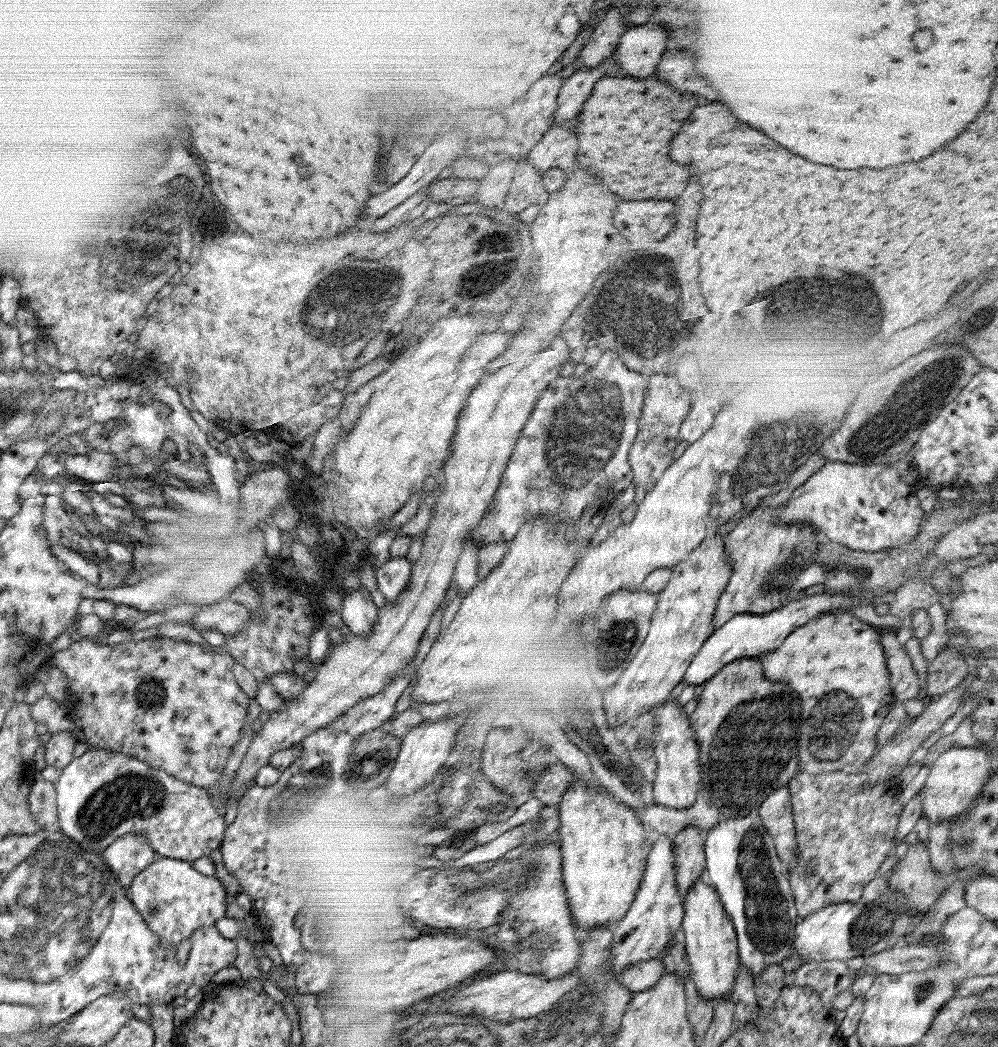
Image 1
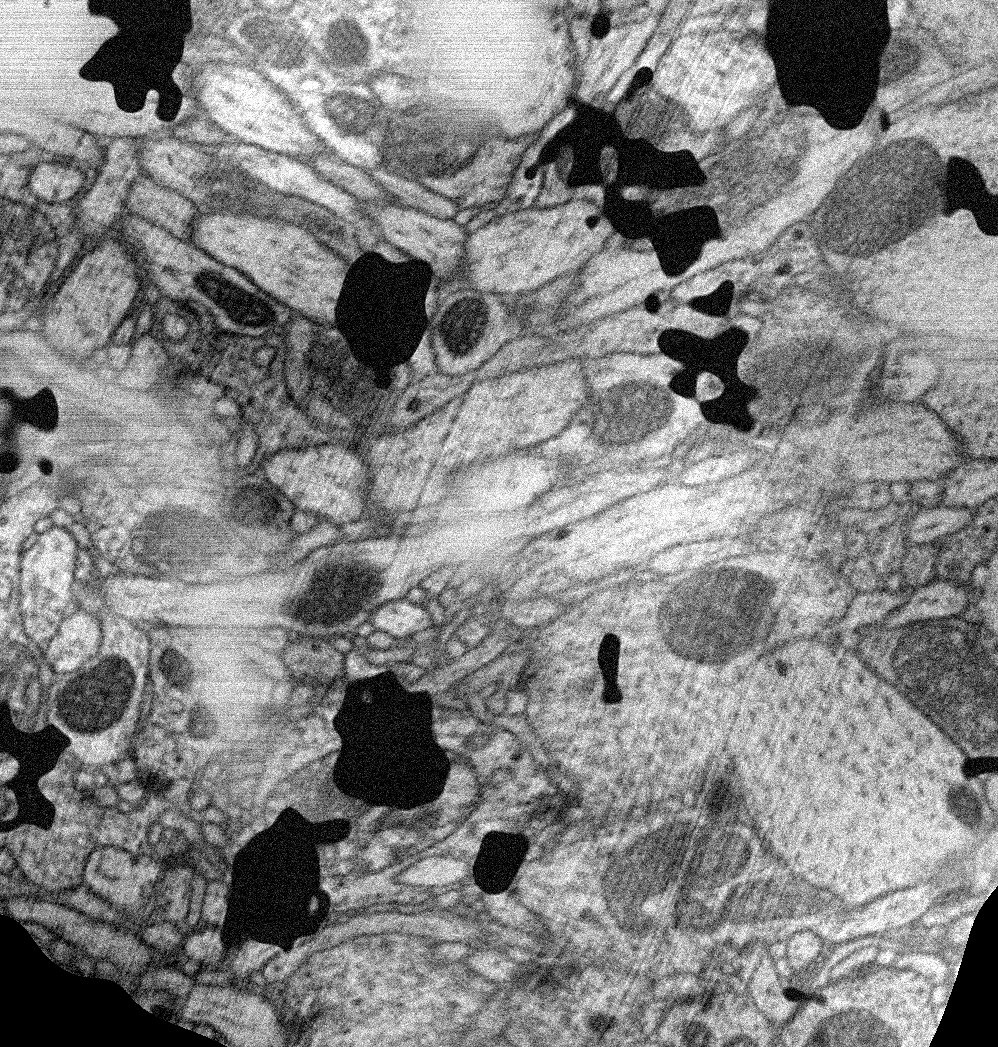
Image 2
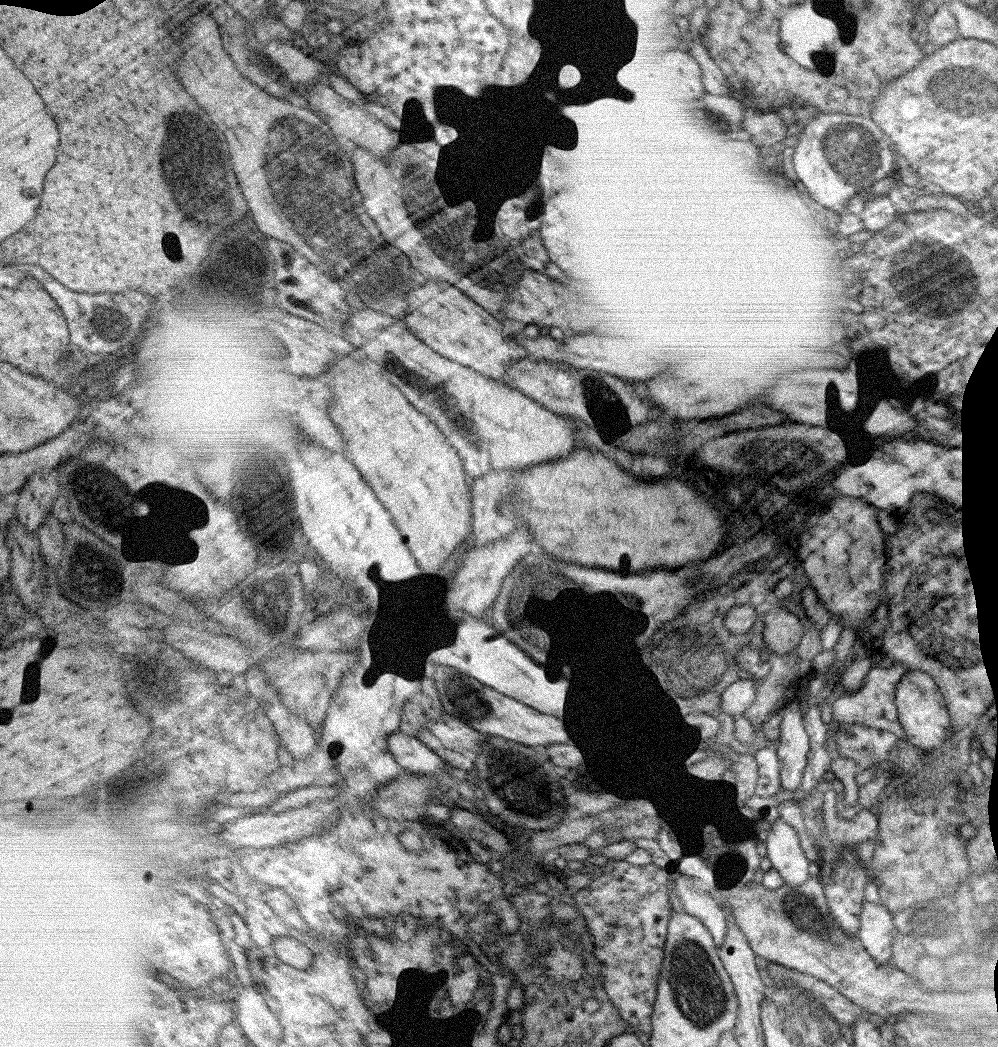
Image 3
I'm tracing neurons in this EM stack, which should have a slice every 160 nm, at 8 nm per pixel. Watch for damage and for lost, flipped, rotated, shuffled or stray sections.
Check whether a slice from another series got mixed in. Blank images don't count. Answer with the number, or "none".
none

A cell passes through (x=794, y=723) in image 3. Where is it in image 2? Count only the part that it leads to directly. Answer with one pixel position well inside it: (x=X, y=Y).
(x=148, y=358)

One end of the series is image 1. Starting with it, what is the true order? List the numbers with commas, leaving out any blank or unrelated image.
1, 2, 3

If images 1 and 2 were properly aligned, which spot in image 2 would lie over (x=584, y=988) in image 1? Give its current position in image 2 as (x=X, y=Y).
(x=101, y=181)

